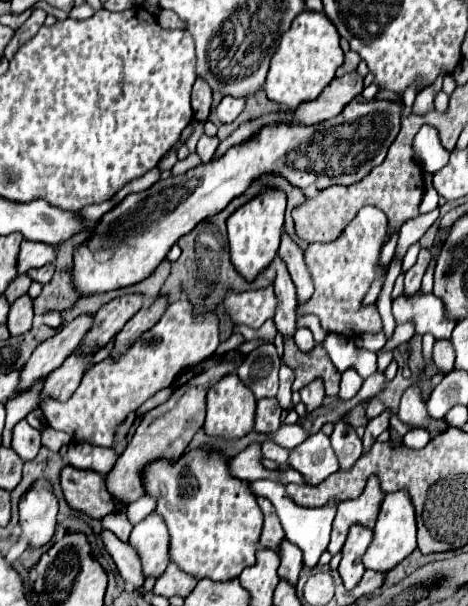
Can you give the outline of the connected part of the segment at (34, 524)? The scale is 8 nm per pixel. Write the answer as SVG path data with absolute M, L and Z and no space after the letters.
M37 481L19 501L19 525L21 539L29 541L29 549L39 549L55 533L57 523L57 499L47 481Z

